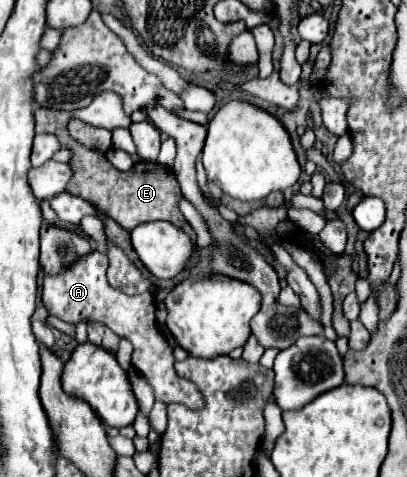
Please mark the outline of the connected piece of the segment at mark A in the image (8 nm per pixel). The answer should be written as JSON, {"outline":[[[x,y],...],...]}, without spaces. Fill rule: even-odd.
{"outline":[[[91,252],[91,256],[85,256],[83,260],[77,260],[67,272],[59,276],[45,276],[43,280],[43,304],[49,310],[49,314],[69,322],[99,322],[107,328],[111,328],[117,336],[127,338],[133,344],[131,364],[133,368],[151,384],[153,396],[157,402],[163,404],[183,404],[191,410],[203,410],[205,398],[199,392],[199,388],[185,378],[179,378],[173,370],[173,350],[169,348],[167,340],[161,336],[157,322],[155,322],[155,296],[151,292],[139,294],[139,296],[127,296],[107,282],[107,256],[101,252]]]}

